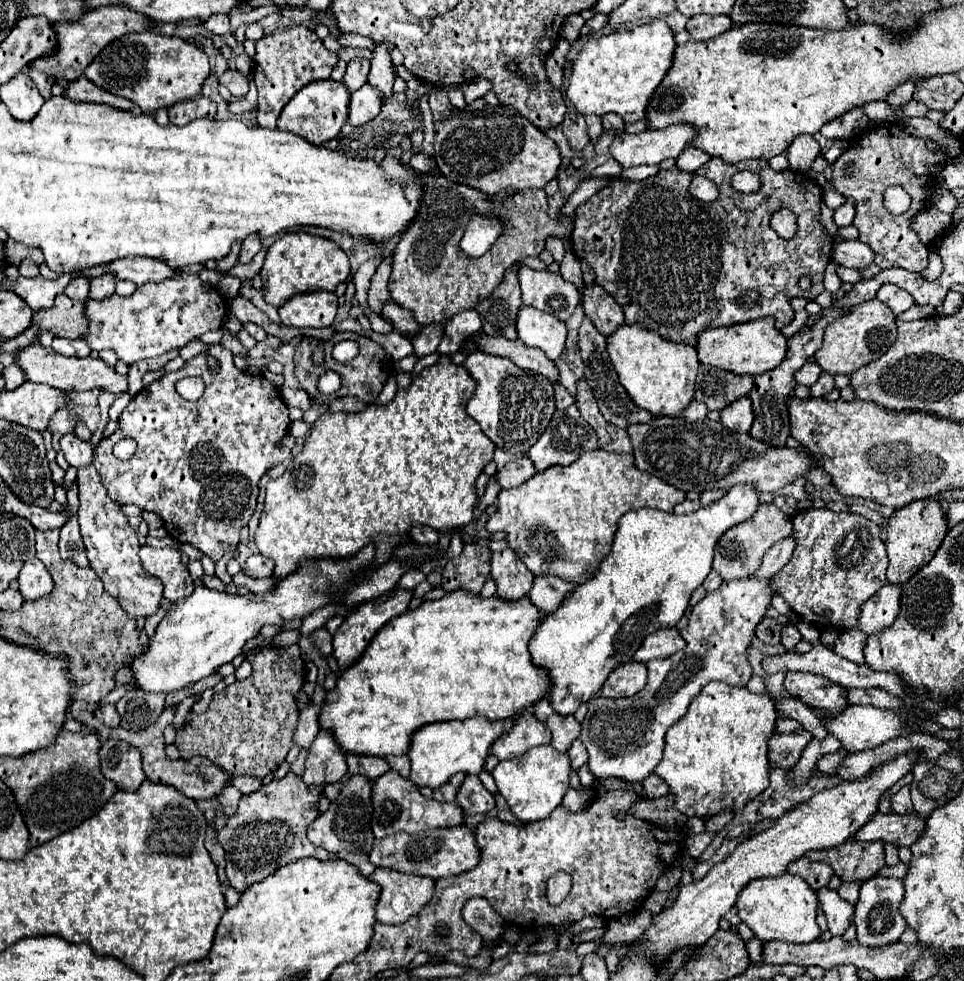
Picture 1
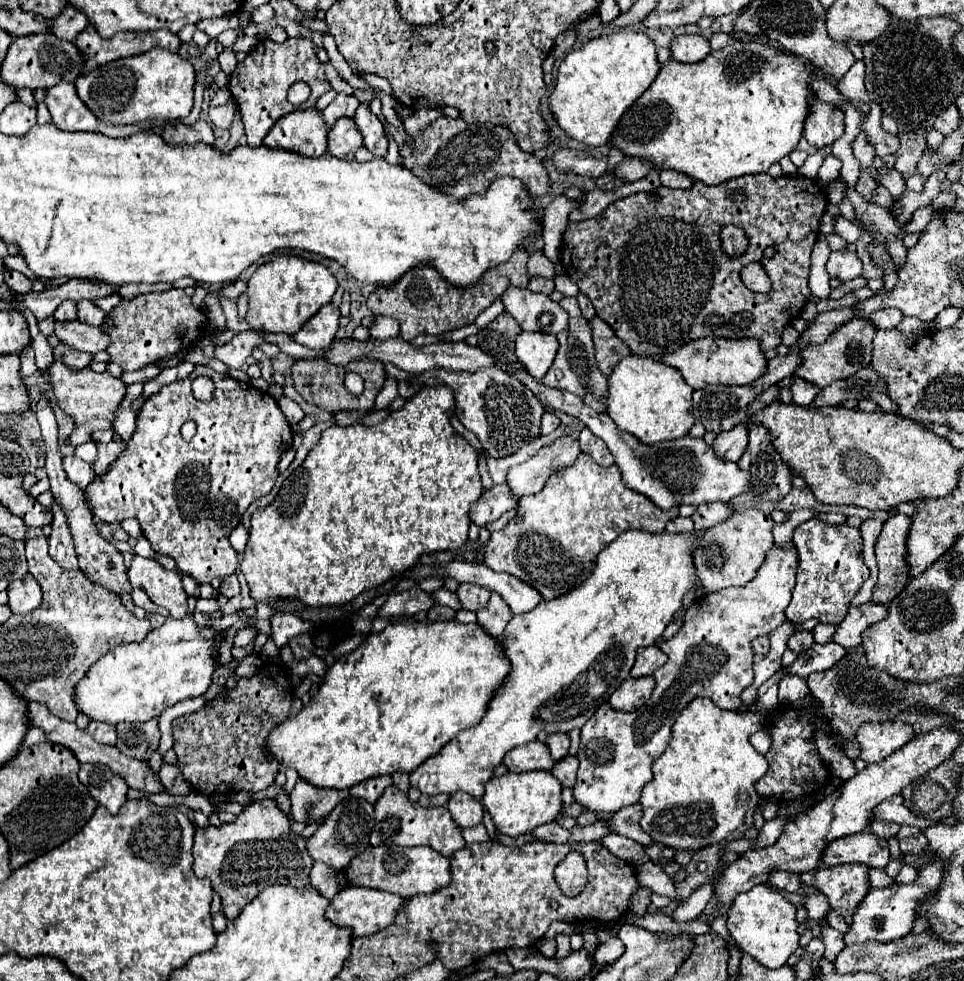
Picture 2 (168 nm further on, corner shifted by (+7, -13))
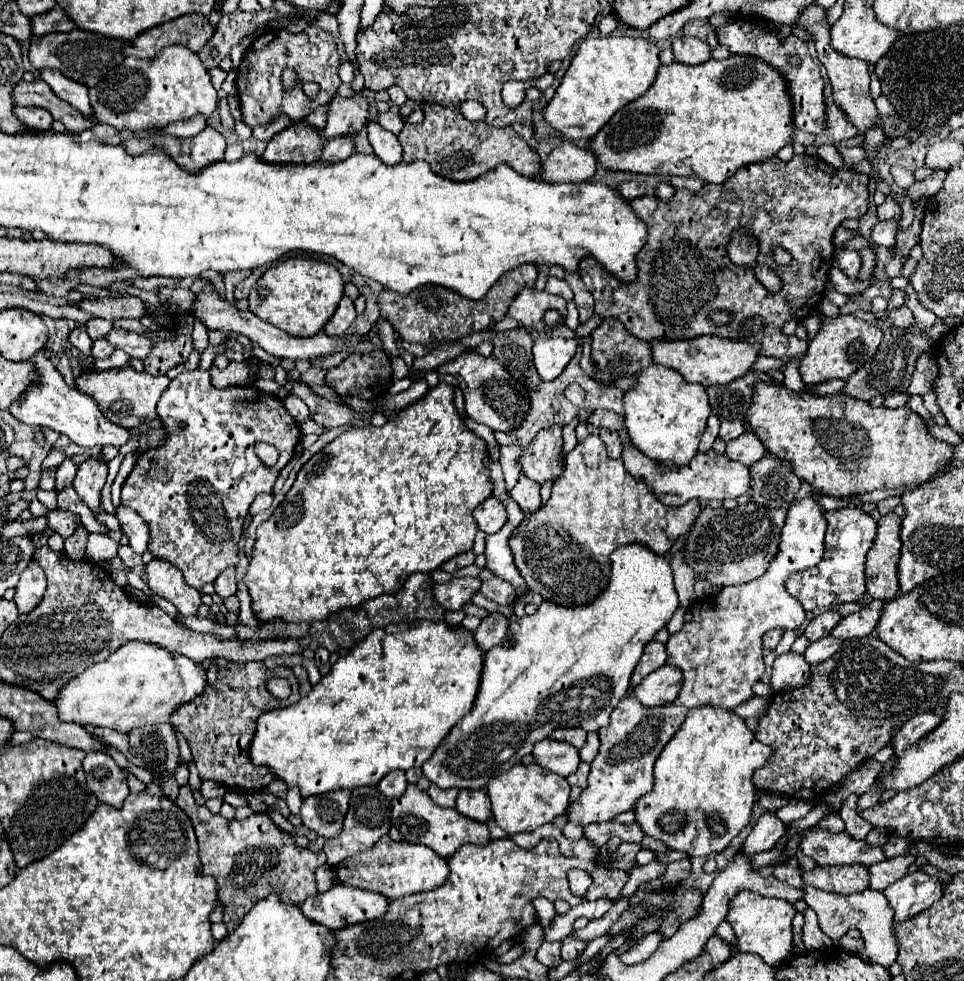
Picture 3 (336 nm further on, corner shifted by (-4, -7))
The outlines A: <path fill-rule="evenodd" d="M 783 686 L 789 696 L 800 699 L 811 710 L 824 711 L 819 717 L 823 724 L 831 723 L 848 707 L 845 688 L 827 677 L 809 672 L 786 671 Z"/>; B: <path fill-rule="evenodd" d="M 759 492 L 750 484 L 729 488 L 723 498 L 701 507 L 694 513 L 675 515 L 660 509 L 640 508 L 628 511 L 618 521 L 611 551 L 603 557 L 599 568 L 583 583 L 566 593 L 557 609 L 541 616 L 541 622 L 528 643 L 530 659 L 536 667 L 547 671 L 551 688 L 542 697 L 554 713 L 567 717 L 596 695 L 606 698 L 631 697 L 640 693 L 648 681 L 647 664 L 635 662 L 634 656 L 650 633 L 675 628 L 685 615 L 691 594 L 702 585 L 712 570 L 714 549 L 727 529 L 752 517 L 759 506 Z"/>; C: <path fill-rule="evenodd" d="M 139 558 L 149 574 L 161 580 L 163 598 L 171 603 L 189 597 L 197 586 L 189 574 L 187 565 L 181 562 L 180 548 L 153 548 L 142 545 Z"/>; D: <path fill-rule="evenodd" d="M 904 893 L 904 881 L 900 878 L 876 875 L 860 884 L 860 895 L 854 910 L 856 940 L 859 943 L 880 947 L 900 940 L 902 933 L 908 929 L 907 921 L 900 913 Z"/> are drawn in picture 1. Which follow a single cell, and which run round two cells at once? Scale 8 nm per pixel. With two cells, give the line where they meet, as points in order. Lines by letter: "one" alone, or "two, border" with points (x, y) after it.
A: one
B: two, border (634, 660), (620, 664), (606, 678), (598, 693)
C: one
D: one

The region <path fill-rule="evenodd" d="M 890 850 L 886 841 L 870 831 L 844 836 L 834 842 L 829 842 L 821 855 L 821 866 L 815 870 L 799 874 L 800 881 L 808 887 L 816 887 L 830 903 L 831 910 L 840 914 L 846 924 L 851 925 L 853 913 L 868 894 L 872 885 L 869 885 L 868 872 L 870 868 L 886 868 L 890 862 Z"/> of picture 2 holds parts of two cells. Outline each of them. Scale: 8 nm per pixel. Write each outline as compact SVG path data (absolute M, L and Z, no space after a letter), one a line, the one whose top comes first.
M867 830L829 842L821 855L821 863L827 866L859 863L873 869L886 868L890 854L886 841Z
M859 863L838 866L821 864L819 868L799 874L800 881L808 887L816 887L830 903L831 910L840 914L851 925L853 913L868 894L870 868Z

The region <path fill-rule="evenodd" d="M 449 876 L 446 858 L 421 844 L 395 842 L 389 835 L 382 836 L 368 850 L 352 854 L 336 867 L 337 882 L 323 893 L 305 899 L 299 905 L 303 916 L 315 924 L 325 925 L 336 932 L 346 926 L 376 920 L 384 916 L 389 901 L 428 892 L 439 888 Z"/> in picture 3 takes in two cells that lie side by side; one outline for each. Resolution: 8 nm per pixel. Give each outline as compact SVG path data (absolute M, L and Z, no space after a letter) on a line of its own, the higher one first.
M389 835L382 836L377 844L368 850L352 854L336 867L337 882L355 888L378 892L388 900L402 896L428 892L439 888L449 876L446 858L441 858L431 848L421 844L395 842Z
M336 882L325 892L317 893L315 896L305 899L299 905L299 909L303 916L306 916L311 922L325 925L326 928L336 932L346 926L379 919L380 916L384 916L384 913L387 912L389 901L388 898L378 892L368 892L367 890Z

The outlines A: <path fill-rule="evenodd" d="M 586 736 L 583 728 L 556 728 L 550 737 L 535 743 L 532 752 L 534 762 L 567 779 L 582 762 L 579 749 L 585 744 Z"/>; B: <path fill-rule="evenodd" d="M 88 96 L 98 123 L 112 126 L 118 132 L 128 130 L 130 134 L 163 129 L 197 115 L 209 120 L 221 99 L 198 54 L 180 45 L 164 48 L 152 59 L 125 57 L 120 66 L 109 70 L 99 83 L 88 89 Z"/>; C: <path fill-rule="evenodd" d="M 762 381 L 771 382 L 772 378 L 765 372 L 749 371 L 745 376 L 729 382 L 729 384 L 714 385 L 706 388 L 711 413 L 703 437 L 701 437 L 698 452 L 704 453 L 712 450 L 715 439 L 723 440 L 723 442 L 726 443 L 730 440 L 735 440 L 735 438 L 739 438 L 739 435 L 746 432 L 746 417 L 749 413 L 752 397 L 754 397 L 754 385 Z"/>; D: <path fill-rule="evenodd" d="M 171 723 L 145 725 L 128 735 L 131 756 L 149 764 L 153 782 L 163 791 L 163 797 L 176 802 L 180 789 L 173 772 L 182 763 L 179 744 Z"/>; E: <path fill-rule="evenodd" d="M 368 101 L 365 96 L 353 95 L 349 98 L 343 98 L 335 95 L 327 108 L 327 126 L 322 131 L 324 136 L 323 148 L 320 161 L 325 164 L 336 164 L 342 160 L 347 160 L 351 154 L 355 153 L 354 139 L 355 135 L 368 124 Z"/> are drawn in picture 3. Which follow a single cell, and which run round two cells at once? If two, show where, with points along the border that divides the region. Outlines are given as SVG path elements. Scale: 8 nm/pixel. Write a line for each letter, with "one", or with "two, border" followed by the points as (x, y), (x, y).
A: two, border (549, 738), (570, 743), (578, 749)
B: one
C: two, border (711, 412), (719, 420), (718, 438)
D: one
E: two, border (354, 135), (339, 135), (331, 139), (324, 139)

